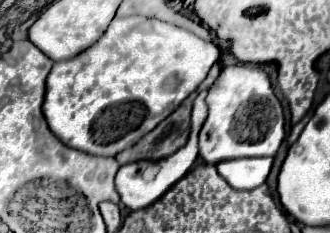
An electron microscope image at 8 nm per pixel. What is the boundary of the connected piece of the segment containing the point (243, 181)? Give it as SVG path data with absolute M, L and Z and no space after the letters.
M254 157L254 159L228 159L216 163L218 173L234 189L254 189L262 185L270 173L272 157Z

